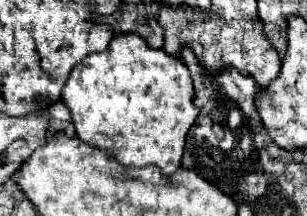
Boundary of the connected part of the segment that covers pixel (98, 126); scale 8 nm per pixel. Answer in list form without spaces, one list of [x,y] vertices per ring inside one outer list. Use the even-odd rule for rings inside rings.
[[[134,34],[116,36],[106,52],[90,54],[78,66],[74,66],[70,80],[64,86],[64,92],[62,100],[70,110],[72,124],[80,140],[106,148],[106,152],[110,152],[120,164],[130,166],[156,164],[166,174],[172,174],[174,170],[180,168],[186,134],[198,116],[198,108],[194,106],[194,86],[190,70],[186,68],[184,62],[166,56],[166,52],[162,50],[148,48],[140,36]]]

